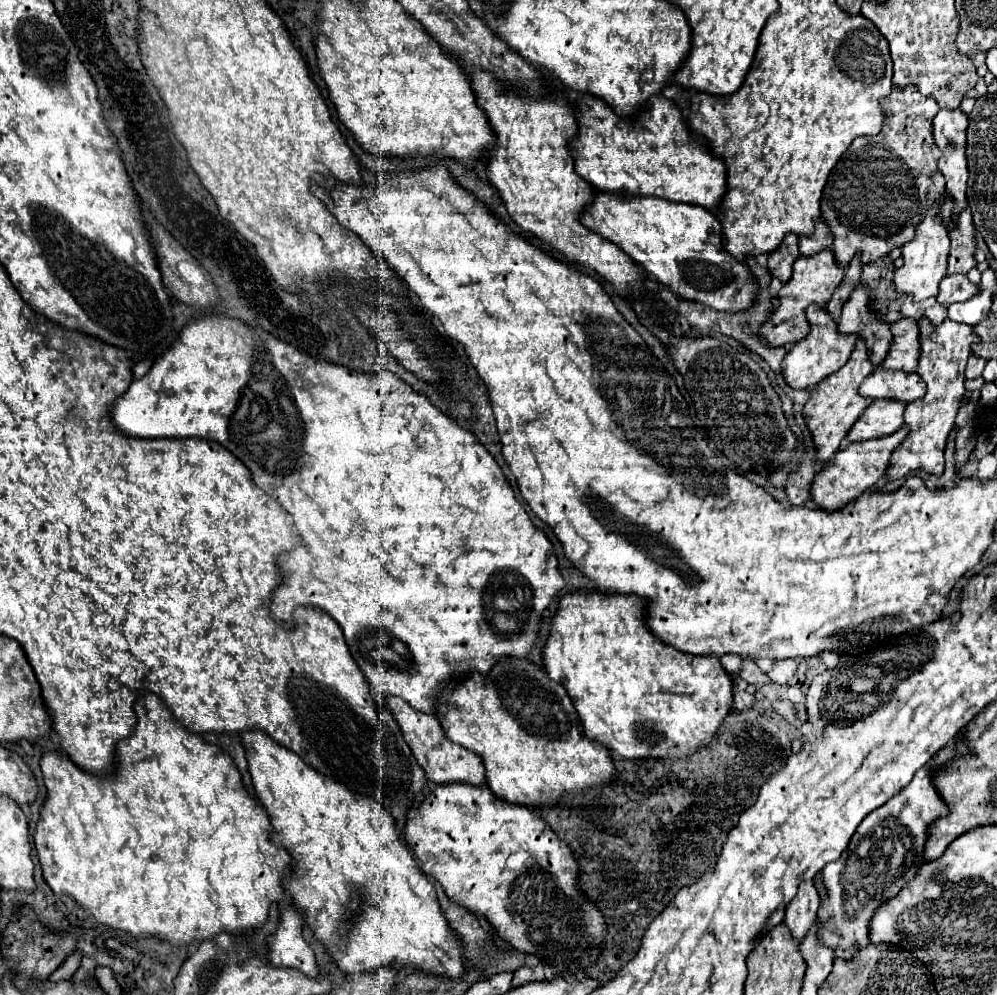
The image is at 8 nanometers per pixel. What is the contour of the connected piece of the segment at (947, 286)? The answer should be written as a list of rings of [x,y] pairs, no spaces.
[[[955,273],[955,275],[947,275],[941,283],[939,283],[939,295],[937,301],[945,307],[949,307],[951,303],[957,301],[965,301],[971,295],[977,293],[977,285],[973,285],[967,275],[963,273]]]

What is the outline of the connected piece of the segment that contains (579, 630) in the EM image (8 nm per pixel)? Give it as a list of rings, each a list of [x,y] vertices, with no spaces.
[[[601,593],[565,595],[559,603],[557,615],[553,617],[551,637],[549,637],[549,641],[543,649],[545,671],[551,679],[555,679],[557,683],[561,683],[567,689],[569,697],[575,703],[575,709],[581,717],[581,721],[583,721],[585,735],[591,741],[597,741],[597,743],[605,745],[607,749],[611,749],[615,755],[619,755],[623,759],[661,759],[661,761],[669,761],[669,759],[689,757],[689,755],[697,753],[701,747],[707,747],[709,743],[713,743],[717,739],[717,733],[719,733],[721,725],[725,723],[725,717],[733,711],[733,681],[731,681],[731,675],[721,667],[719,657],[681,653],[681,651],[661,643],[659,639],[655,639],[649,633],[649,629],[643,625],[643,605],[645,605],[643,599],[631,597],[631,595],[601,595]]]

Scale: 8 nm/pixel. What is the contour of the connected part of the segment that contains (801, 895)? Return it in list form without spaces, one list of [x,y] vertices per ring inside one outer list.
[[[801,883],[793,903],[789,903],[785,911],[785,921],[783,925],[791,931],[791,937],[801,943],[809,929],[813,927],[817,919],[817,907],[819,907],[819,893],[813,883]]]

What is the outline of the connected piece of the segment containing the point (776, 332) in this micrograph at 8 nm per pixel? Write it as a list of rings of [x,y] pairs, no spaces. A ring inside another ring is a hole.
[[[823,249],[821,253],[817,253],[813,257],[801,255],[795,261],[793,277],[779,291],[781,305],[773,311],[773,315],[765,321],[765,327],[761,329],[761,341],[771,347],[777,347],[777,345],[793,345],[793,343],[797,343],[797,339],[803,339],[809,333],[809,321],[807,321],[805,309],[811,303],[825,305],[831,299],[833,291],[839,287],[843,277],[845,277],[845,267],[837,263],[831,249]]]

